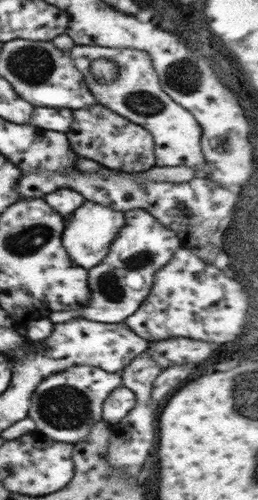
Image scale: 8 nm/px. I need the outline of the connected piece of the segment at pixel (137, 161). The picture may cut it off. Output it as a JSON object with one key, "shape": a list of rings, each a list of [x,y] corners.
{"shape":[[[99,103],[73,111],[73,122],[64,134],[77,157],[93,160],[109,169],[138,173],[156,166],[151,133]]]}

